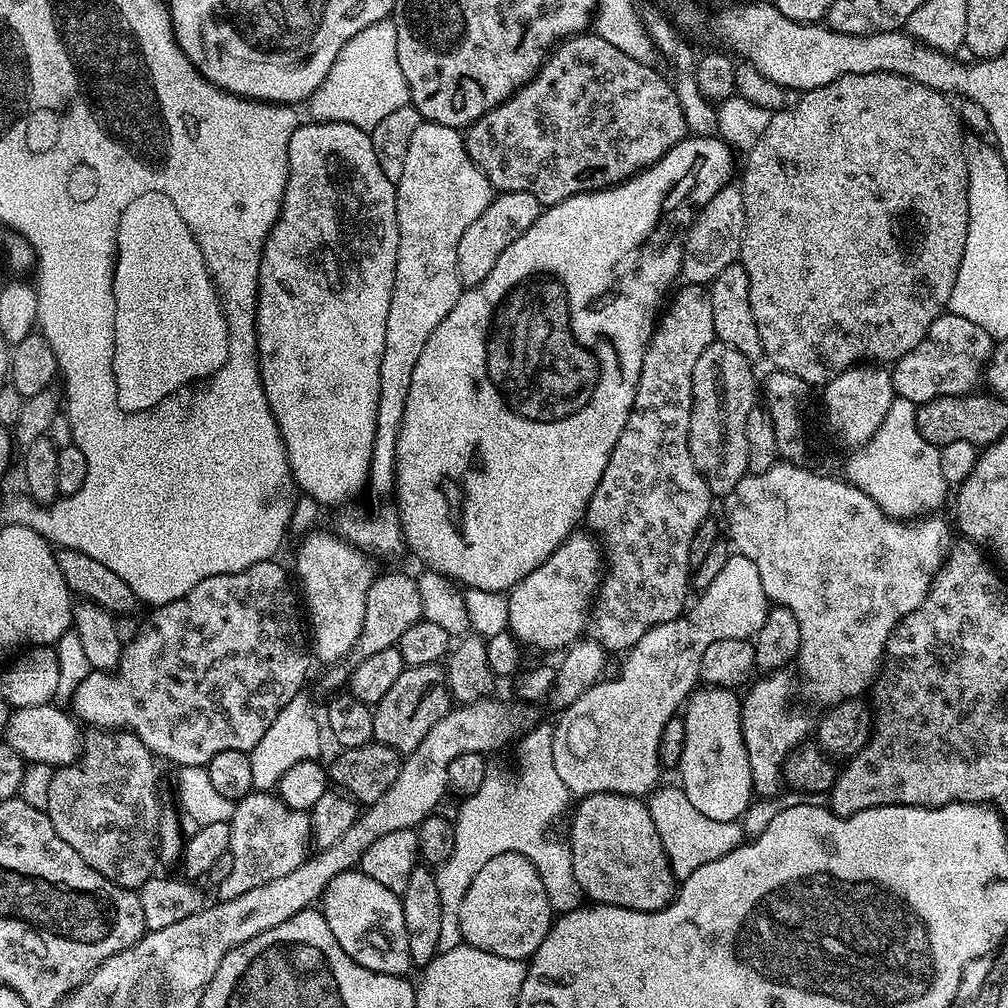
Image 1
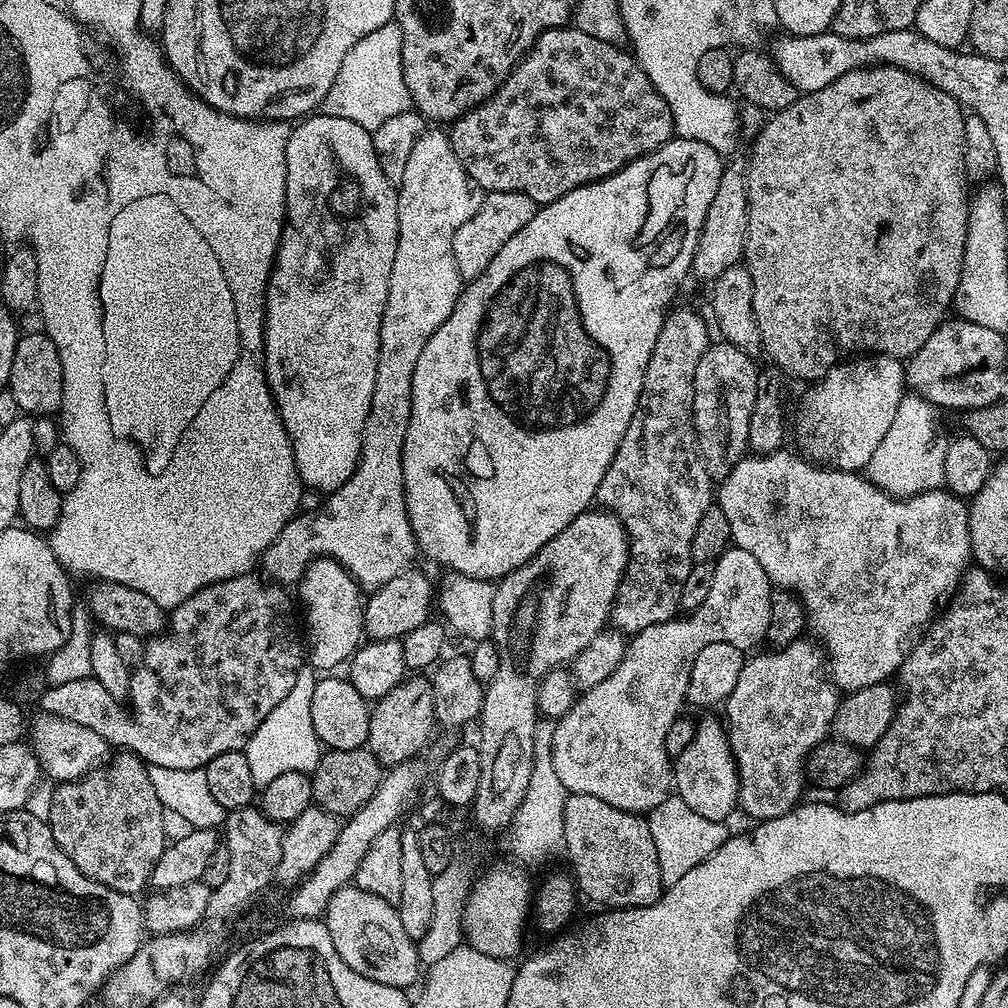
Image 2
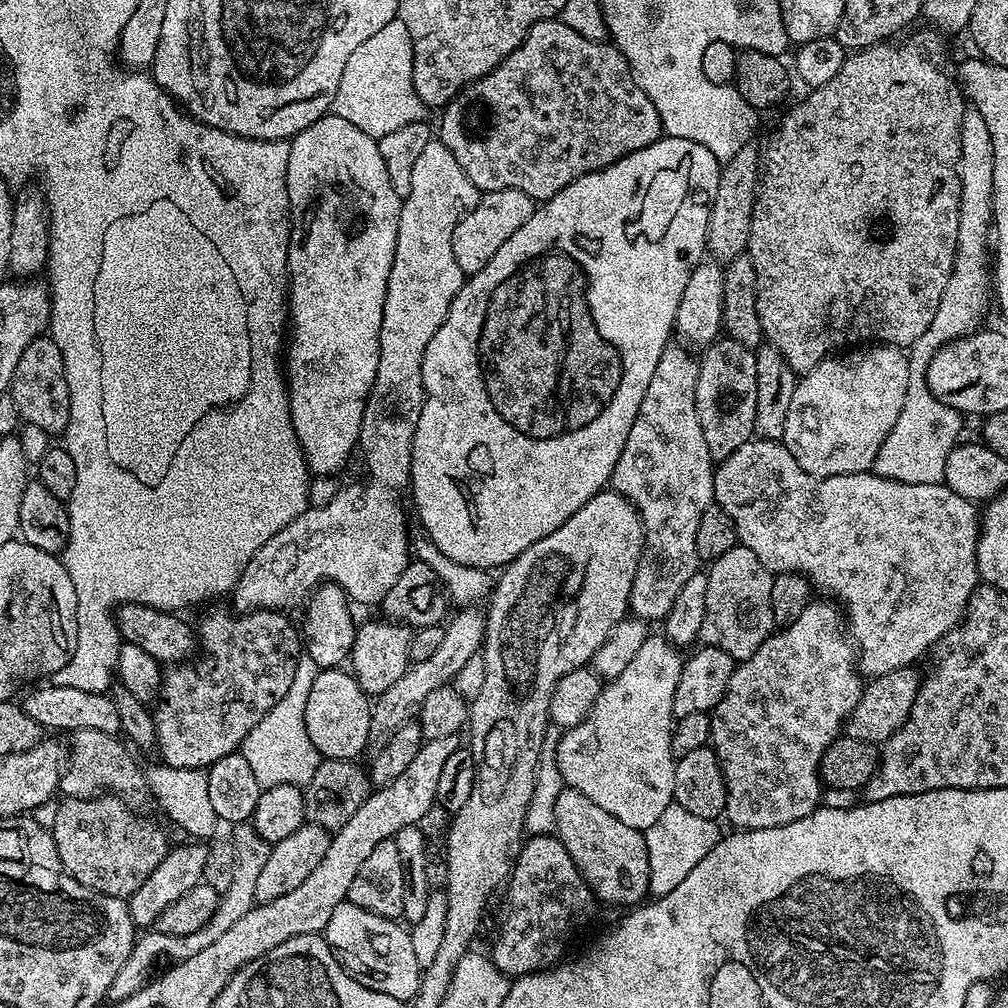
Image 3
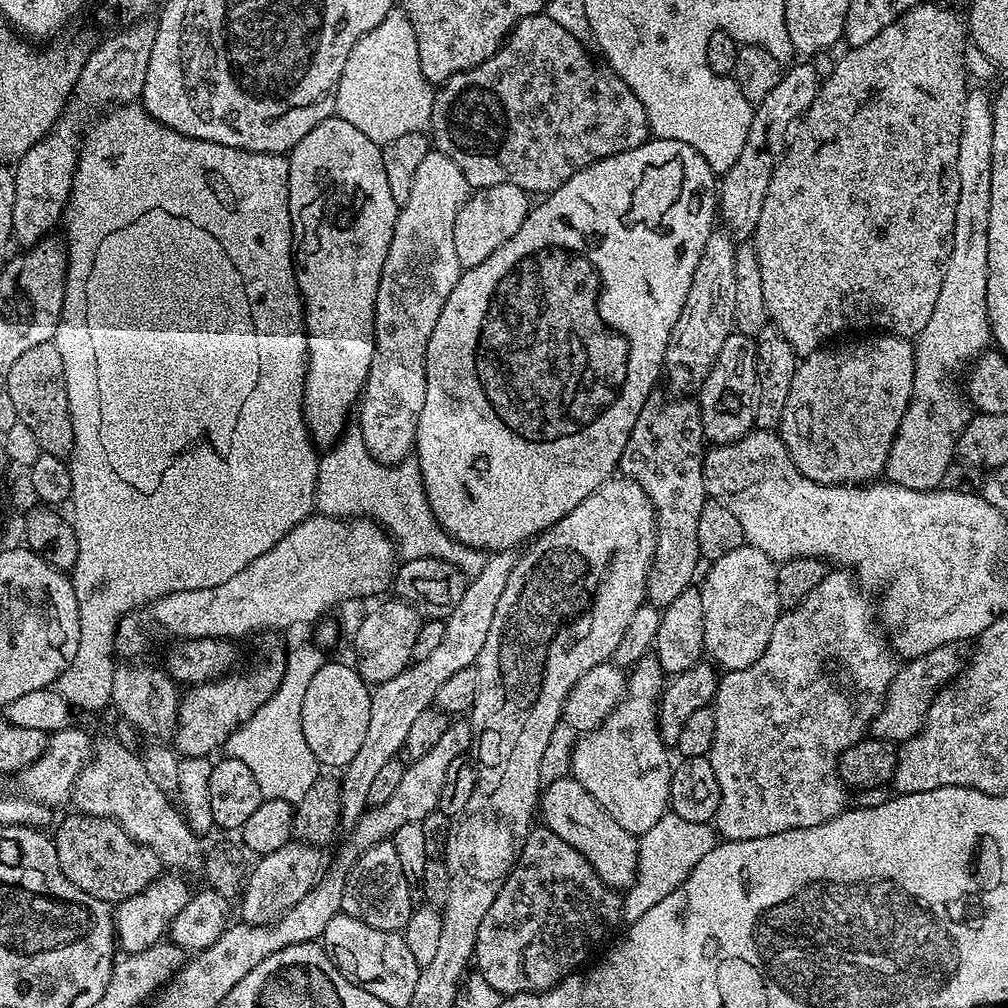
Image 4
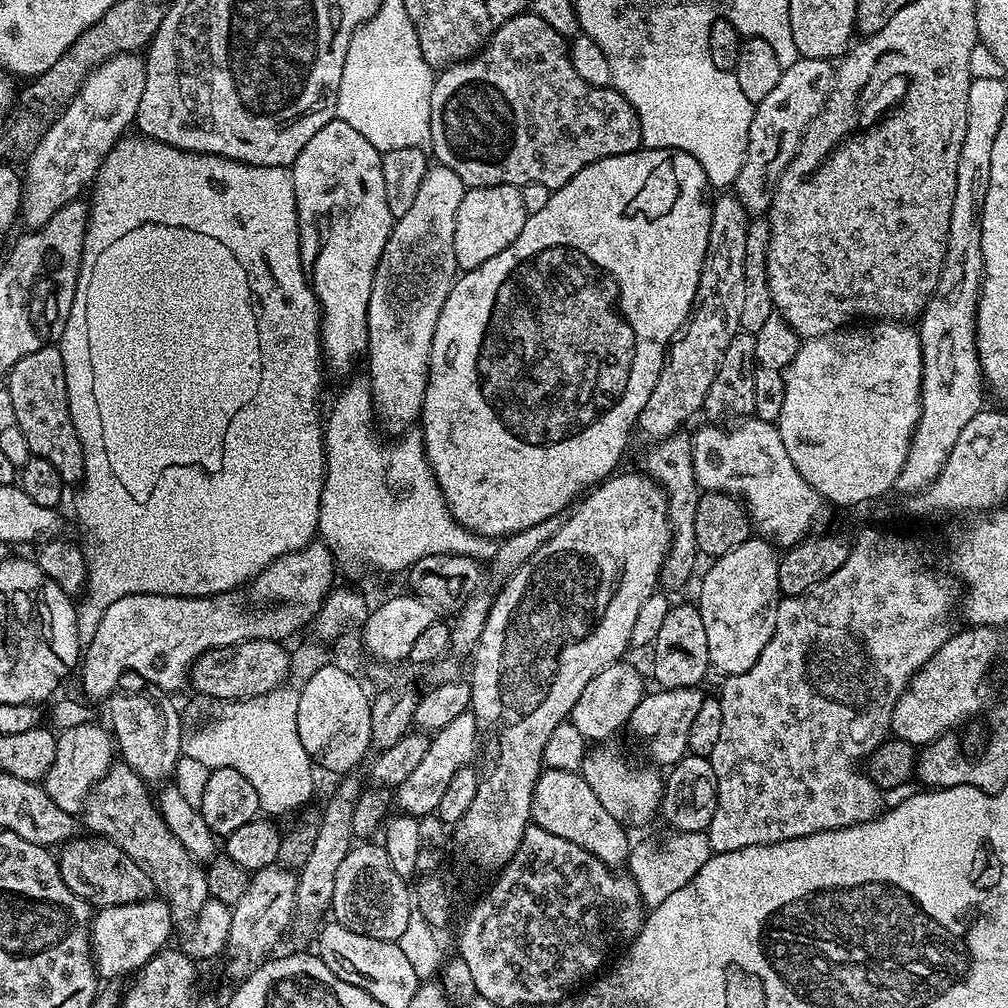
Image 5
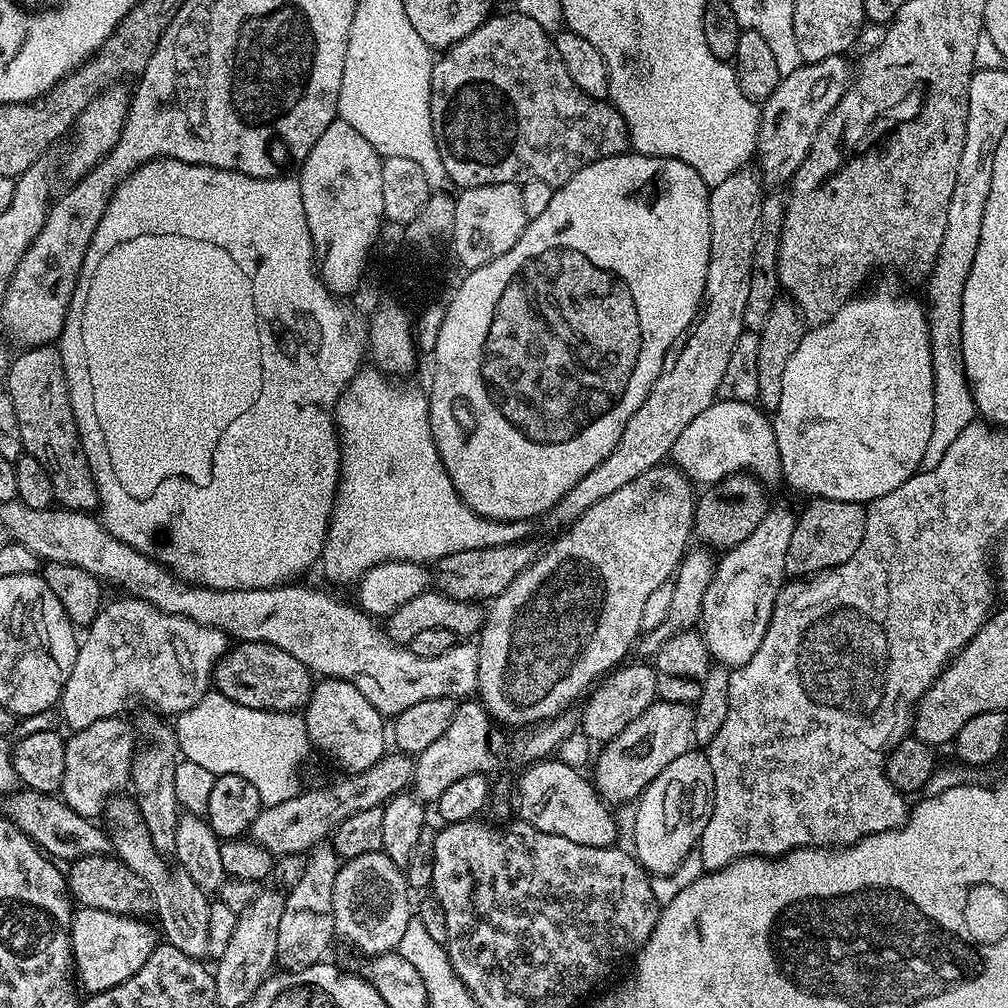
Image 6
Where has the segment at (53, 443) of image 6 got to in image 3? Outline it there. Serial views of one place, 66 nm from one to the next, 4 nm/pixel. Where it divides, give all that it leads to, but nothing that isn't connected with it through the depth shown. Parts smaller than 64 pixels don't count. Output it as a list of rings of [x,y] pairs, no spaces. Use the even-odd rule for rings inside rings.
[[[42,334],[26,350],[22,350],[22,358],[18,358],[18,366],[14,366],[10,395],[14,398],[14,406],[18,406],[18,414],[24,424],[33,424],[46,430],[49,437],[59,437],[68,428],[70,422],[70,386],[66,382],[66,366],[62,362],[62,350],[52,341],[51,335]]]

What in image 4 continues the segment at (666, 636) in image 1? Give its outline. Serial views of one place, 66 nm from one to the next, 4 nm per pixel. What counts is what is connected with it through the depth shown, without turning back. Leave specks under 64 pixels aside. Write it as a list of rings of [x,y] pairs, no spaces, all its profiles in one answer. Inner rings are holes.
[[[745,546],[738,550],[730,550],[726,558],[711,561],[708,576],[709,582],[704,601],[704,635],[709,641],[728,640],[729,669],[745,668],[755,662],[766,650],[770,642],[770,634],[774,622],[780,617],[782,611],[778,602],[778,586],[776,585],[777,565],[762,550]],[[655,655],[644,656],[637,664],[632,665],[627,673],[623,700],[604,720],[602,735],[605,744],[600,740],[592,740],[596,738],[591,735],[584,734],[577,739],[576,748],[572,751],[571,775],[604,807],[618,826],[622,826],[622,830],[635,836],[644,835],[669,811],[672,798],[674,760],[668,757],[669,745],[665,744],[660,735],[654,735],[654,725],[658,720],[658,701],[665,683],[666,673]]]

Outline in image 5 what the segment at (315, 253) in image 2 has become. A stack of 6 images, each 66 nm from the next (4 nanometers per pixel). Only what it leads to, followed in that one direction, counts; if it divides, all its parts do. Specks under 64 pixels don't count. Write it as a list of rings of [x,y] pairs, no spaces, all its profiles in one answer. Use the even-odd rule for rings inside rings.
[[[339,118],[326,122],[306,146],[302,154],[291,164],[290,171],[294,182],[294,198],[300,223],[300,239],[308,242],[317,236],[320,245],[316,248],[316,257],[310,260],[310,283],[316,300],[320,304],[322,323],[320,342],[326,364],[336,372],[348,372],[356,359],[363,357],[368,350],[368,303],[370,286],[374,286],[374,274],[382,258],[382,250],[392,233],[394,217],[386,202],[386,181],[382,178],[382,153],[354,126],[342,122]]]

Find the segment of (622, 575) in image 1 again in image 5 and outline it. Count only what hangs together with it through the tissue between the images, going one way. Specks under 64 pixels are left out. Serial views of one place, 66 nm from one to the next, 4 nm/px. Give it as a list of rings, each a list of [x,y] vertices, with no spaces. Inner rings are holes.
[[[681,430],[657,439],[653,444],[656,445],[644,456],[643,471],[667,494],[668,517],[672,523],[672,544],[668,547],[668,553],[664,555],[659,587],[664,590],[684,588],[692,576],[692,571],[696,568],[696,560],[698,561],[694,538],[694,510],[698,510],[698,502],[702,495],[702,489],[696,483],[694,474],[692,441],[687,431]]]

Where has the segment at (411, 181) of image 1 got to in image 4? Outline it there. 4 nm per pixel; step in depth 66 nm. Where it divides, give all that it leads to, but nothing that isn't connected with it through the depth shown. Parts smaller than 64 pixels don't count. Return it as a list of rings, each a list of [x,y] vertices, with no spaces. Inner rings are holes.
[[[429,150],[414,174],[410,198],[396,213],[394,238],[378,282],[374,358],[358,401],[362,442],[379,464],[401,464],[416,447],[418,418],[426,402],[426,346],[462,271],[454,251],[454,218],[469,195],[462,170],[446,154]],[[313,514],[306,517],[294,530],[290,530],[290,534],[286,534],[286,538],[282,538],[277,544],[270,546],[270,550],[266,550],[266,554],[258,554],[258,558],[254,558],[254,562],[250,562],[245,568],[238,570],[238,574],[234,574],[234,578],[229,578],[227,582],[222,582],[222,586],[210,586],[209,588],[199,588],[198,590],[182,590],[169,596],[163,596],[162,599],[152,603],[150,612],[152,612],[153,622],[162,631],[176,636],[172,638],[183,638],[186,640],[201,640],[202,638],[218,638],[222,640],[225,638],[237,638],[236,636],[248,636],[251,632],[264,634],[269,630],[280,630],[276,628],[292,628],[295,624],[309,624],[309,626],[312,626],[323,617],[320,615],[331,604],[336,604],[339,600],[360,600],[363,596],[376,596],[379,592],[386,591],[387,588],[389,591],[393,587],[397,567],[398,553],[396,545],[392,543],[392,537],[383,528],[372,522],[349,522],[344,518]]]

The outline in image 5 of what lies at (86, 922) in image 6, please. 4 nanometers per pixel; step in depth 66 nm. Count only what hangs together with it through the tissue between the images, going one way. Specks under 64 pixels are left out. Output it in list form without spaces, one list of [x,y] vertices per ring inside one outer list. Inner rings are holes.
[[[162,898],[130,902],[122,906],[99,909],[92,918],[92,955],[101,977],[120,978],[135,974],[144,964],[164,951],[172,936],[172,911]]]

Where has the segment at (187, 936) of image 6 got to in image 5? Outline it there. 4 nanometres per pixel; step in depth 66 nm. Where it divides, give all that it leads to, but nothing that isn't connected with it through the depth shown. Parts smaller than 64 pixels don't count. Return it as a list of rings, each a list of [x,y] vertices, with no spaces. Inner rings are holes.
[[[113,763],[112,769],[96,783],[86,798],[82,813],[82,824],[89,833],[113,840],[134,862],[138,862],[152,876],[156,892],[168,903],[173,921],[177,925],[191,925],[198,910],[210,897],[208,895],[208,873],[201,861],[194,859],[178,842],[168,828],[157,801],[148,793],[149,785],[130,765]]]

